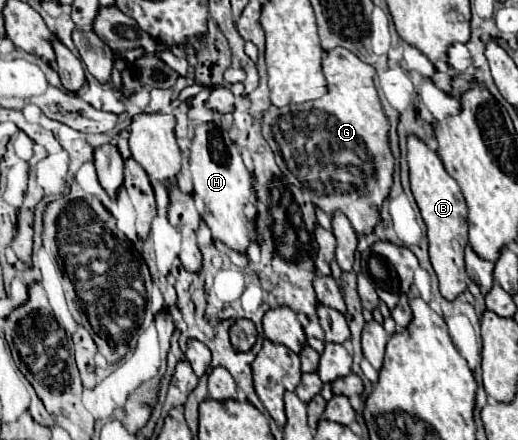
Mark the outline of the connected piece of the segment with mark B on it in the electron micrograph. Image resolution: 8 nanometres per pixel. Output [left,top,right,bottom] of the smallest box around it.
[408,136,468,300]

